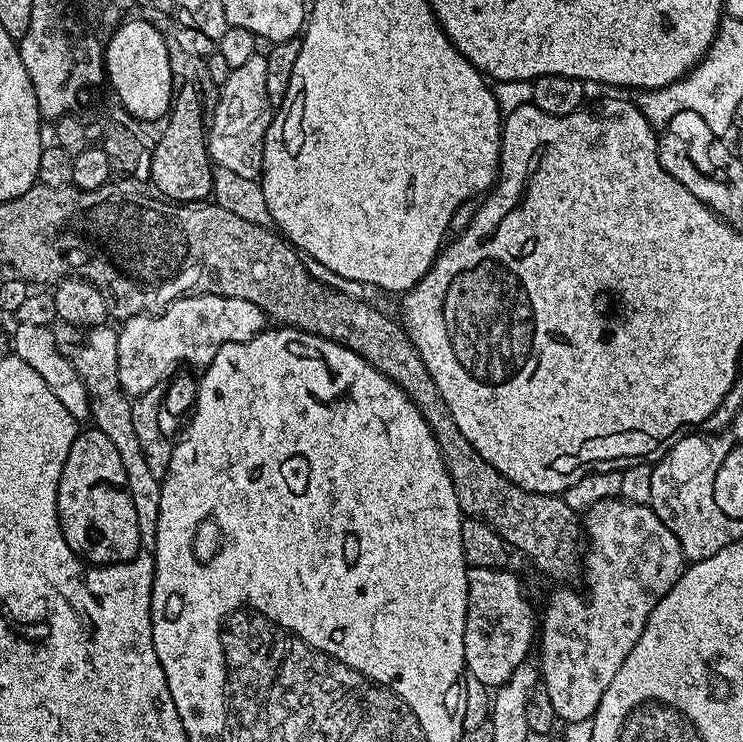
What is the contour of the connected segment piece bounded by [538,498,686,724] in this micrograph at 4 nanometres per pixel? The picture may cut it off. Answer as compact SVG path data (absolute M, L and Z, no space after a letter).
M623 498L598 501L592 508L587 510L582 524L586 529L587 543L588 540L592 543L589 548L587 545L586 563L582 568L582 580L588 583L588 597L579 596L578 593L571 592L568 589L571 587L568 586L557 587L560 589L549 598L548 605L544 608L544 616L542 612L542 623L538 628L538 648L540 644L538 667L542 677L542 687L546 690L546 694L550 694L550 703L553 704L557 717L564 724L591 720L592 715L598 710L598 702L602 702L602 694L606 694L606 686L610 686L610 682L614 682L614 674L618 674L618 666L622 666L622 662L626 662L626 654L630 654L630 650L634 650L634 642L638 642L638 638L642 638L642 630L647 626L654 606L658 606L658 602L672 589L674 582L678 582L678 578L686 567L686 557L682 546L678 542L678 538L660 521L656 511L648 504L632 504Z

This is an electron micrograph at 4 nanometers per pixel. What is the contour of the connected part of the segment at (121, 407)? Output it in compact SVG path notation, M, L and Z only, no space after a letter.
M110 324L96 325L87 331L86 340L72 354L73 364L80 381L86 386L90 399L90 418L93 425L114 443L122 466L126 470L126 482L130 502L134 502L134 514L138 518L138 534L141 545L152 550L156 547L158 534L158 509L162 506L162 481L150 474L150 465L146 463L138 434L135 433L133 420L133 403L127 396L118 378L118 336L119 331Z

